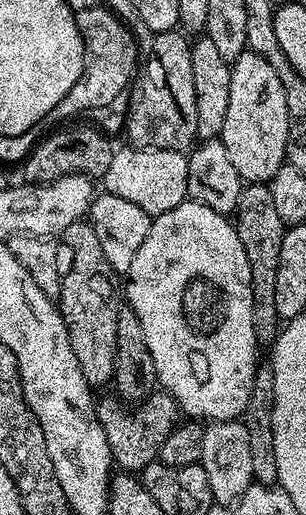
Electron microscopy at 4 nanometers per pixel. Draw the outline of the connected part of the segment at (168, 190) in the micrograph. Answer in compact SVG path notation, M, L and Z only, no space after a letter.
M124 144L117 149L110 160L110 168L106 168L102 179L103 189L114 196L122 196L122 200L130 200L130 204L138 204L150 215L165 214L170 208L178 208L188 198L188 154L183 150L140 149L138 146Z

